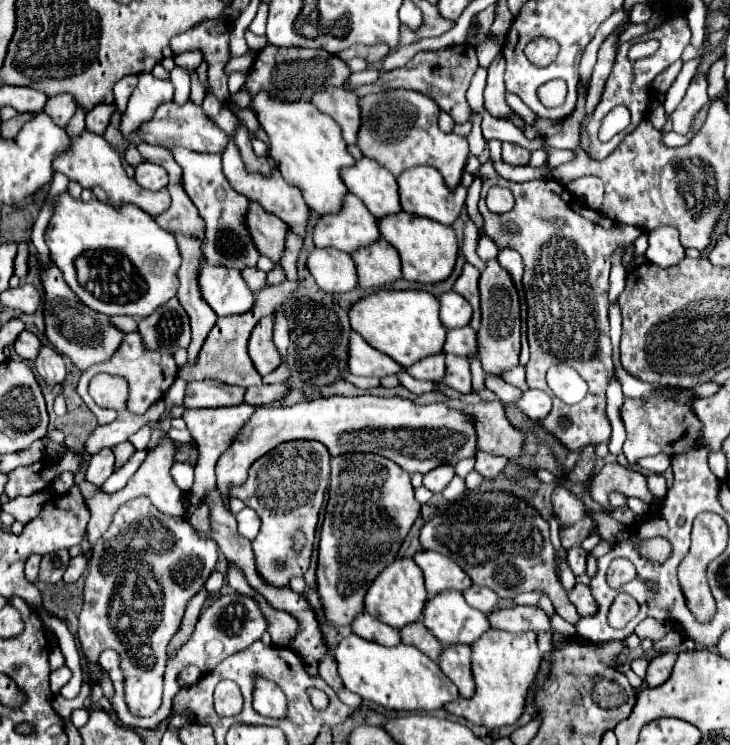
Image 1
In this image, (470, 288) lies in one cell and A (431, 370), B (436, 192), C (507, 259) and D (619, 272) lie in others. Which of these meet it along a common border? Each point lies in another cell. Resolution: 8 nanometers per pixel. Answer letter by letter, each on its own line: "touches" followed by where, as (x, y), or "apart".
A: apart
B: apart
C: apart
D: apart

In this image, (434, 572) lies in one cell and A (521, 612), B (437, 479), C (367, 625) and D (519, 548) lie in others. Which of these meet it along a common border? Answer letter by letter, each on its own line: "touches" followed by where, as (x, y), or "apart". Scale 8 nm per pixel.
A: apart
B: apart
C: apart
D: touches (453, 560)

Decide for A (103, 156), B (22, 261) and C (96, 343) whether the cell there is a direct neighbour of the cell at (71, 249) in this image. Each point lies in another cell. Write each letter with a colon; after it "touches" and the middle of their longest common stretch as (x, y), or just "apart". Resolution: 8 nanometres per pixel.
A: touches (125, 203)
B: apart
C: touches (76, 295)

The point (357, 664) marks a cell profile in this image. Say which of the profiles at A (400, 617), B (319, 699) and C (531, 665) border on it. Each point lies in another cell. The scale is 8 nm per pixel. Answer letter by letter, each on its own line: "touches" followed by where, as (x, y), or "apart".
A: apart
B: apart
C: touches (449, 701)

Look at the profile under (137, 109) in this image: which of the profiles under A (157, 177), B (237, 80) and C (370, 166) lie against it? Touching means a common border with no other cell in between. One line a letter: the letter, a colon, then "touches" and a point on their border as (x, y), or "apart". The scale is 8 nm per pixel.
A: apart
B: apart
C: apart

